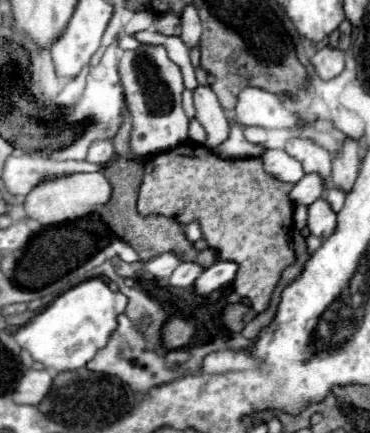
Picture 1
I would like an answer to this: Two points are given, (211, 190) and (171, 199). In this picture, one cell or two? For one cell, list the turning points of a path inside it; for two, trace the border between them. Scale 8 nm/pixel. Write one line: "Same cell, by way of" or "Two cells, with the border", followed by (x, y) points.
Same cell, by way of (172, 198)

